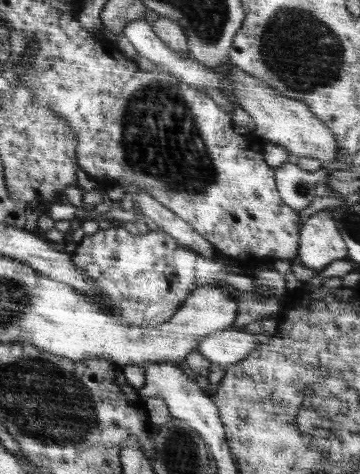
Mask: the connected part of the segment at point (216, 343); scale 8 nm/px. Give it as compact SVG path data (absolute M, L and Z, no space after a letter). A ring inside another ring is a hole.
M231 328L210 334L198 343L194 352L226 370L230 365L246 359L258 344L254 334Z

